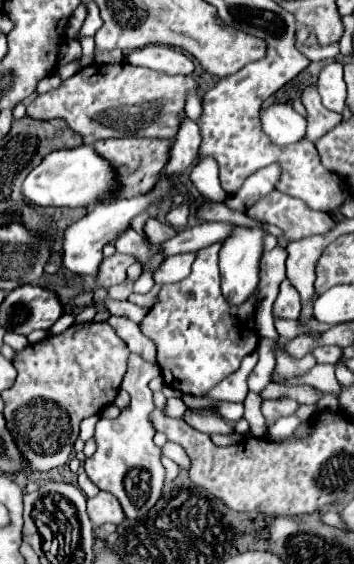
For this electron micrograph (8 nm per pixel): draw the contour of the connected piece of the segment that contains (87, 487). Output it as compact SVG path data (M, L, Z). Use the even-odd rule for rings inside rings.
M79 471L79 487L81 487L81 491L83 491L87 497L93 497L93 495L99 491L99 487L93 485L93 481L87 477L85 471Z

